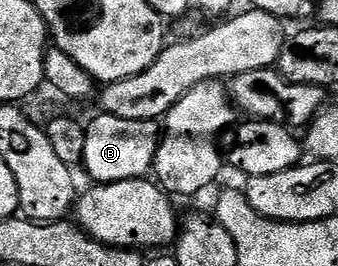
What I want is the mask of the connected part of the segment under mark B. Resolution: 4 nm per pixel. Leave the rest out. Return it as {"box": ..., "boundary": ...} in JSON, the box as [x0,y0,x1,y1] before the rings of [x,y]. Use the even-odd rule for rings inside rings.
{"box":[82,112,161,183],"boundary":[[[100,112],[100,117],[95,117],[86,122],[85,128],[85,155],[82,168],[95,183],[110,183],[113,181],[138,181],[146,178],[152,172],[155,156],[159,150],[161,129],[155,121],[134,121],[133,119],[121,119],[111,113]]]}

